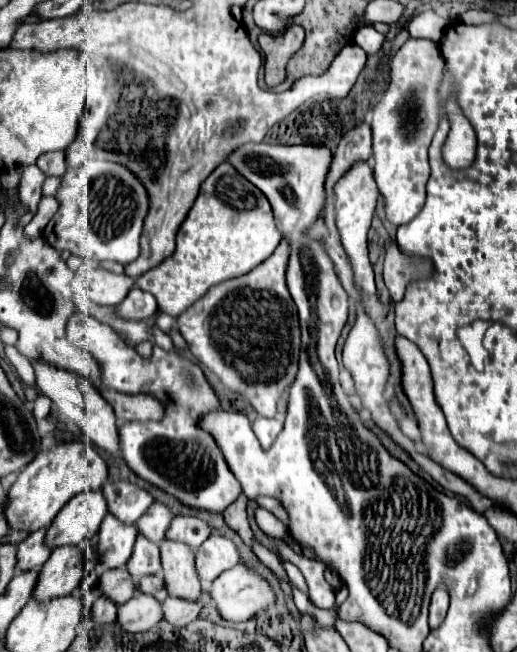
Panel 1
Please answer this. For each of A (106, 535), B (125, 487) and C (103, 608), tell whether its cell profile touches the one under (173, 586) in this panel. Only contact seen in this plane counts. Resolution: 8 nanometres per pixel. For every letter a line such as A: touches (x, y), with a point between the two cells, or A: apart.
A: apart
B: apart
C: apart

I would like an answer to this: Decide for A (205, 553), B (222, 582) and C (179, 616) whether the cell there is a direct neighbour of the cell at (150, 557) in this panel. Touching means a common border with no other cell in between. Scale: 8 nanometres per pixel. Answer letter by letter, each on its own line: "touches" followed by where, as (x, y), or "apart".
A: apart
B: apart
C: apart

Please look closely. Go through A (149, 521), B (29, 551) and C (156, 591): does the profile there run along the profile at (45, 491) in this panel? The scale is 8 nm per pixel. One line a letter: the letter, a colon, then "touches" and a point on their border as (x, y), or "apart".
A: apart
B: touches (38, 528)
C: apart

